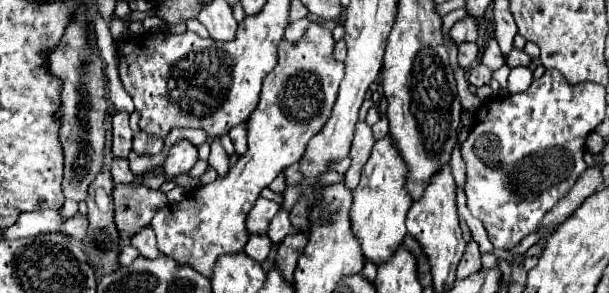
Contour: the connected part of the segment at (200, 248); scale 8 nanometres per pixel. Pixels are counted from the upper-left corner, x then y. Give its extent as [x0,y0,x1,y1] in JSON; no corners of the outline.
[151,21,345,277]

